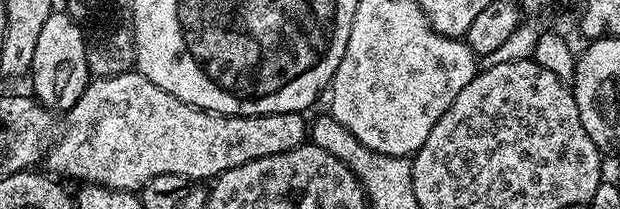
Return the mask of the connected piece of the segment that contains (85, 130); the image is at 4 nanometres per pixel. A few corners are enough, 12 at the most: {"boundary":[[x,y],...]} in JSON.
{"boundary":[[89,80],[47,172],[139,191],[294,151],[304,113],[208,113]]}

